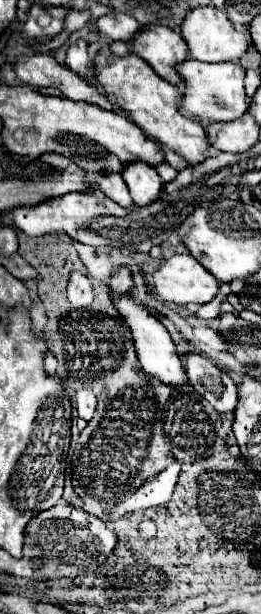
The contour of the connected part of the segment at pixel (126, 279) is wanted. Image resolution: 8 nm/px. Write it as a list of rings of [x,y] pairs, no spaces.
[[[127,267],[113,269],[113,273],[111,273],[111,285],[109,285],[111,299],[113,299],[115,309],[125,319],[125,323],[129,325],[129,329],[133,333],[135,351],[137,351],[137,357],[139,357],[139,363],[141,363],[143,371],[149,373],[149,375],[153,375],[153,377],[159,377],[159,381],[163,381],[167,385],[183,385],[183,383],[187,383],[185,373],[183,373],[183,367],[181,367],[181,359],[179,359],[179,355],[175,351],[175,345],[171,341],[169,331],[161,325],[161,321],[155,315],[151,315],[147,311],[147,307],[143,307],[141,303],[133,301],[133,297],[131,297],[133,285],[135,283],[133,283],[131,271]]]

